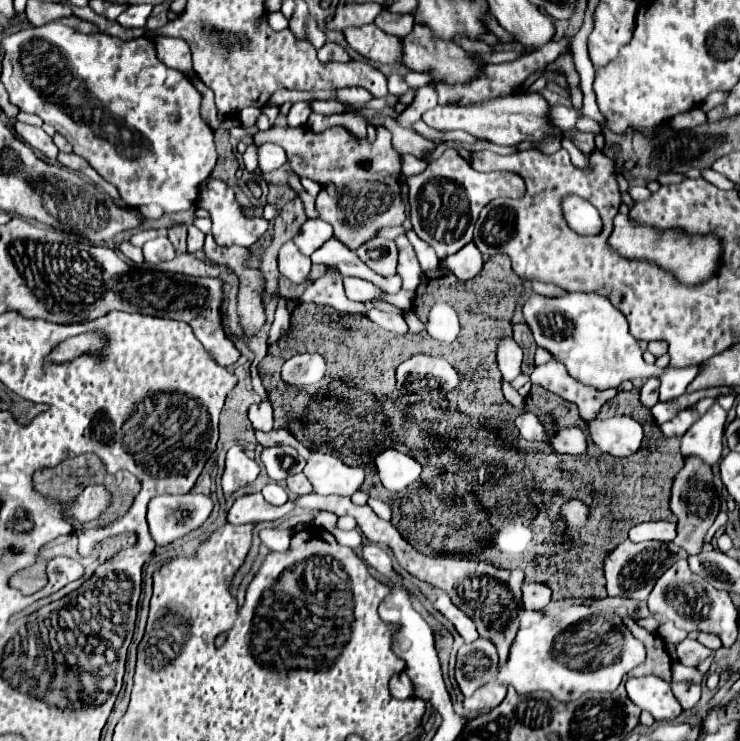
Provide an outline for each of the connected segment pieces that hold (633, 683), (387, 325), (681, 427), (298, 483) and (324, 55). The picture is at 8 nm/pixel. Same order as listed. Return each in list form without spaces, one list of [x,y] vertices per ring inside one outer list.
[[[648,675],[648,677],[630,677],[626,681],[628,697],[644,711],[650,711],[654,719],[674,719],[682,713],[678,699],[674,697],[670,683]]]
[[[372,309],[372,311],[368,311],[368,317],[370,317],[376,325],[380,325],[380,327],[384,327],[386,331],[392,331],[392,333],[396,333],[396,335],[404,335],[404,333],[408,331],[408,325],[406,325],[404,317],[398,315],[398,313],[384,313],[384,311],[380,311],[380,309]]]
[[[700,399],[692,407],[680,411],[678,415],[674,415],[672,419],[668,419],[666,423],[660,425],[662,433],[666,437],[682,437],[692,427],[694,419],[698,419],[698,415],[704,415],[704,411],[710,409],[710,403],[714,403],[714,399]]]
[[[302,473],[290,475],[290,479],[286,479],[286,485],[288,485],[288,489],[290,489],[292,493],[296,493],[296,495],[312,493],[312,485],[308,483],[308,479],[306,479]]]
[[[326,43],[322,49],[318,49],[318,59],[322,63],[328,63],[328,61],[342,61],[342,63],[346,63],[346,61],[350,61],[348,53],[338,43]]]

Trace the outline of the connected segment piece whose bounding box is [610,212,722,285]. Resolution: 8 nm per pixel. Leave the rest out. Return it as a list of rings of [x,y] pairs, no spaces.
[[[620,212],[614,217],[614,231],[610,235],[610,247],[614,247],[622,257],[646,259],[646,261],[658,263],[662,269],[670,271],[680,283],[686,283],[686,285],[698,285],[706,281],[716,271],[720,263],[720,251],[722,251],[714,235],[690,237],[690,235],[682,235],[682,231],[674,235],[668,231],[660,233],[660,231],[654,231],[654,227],[642,227],[642,225],[630,223],[628,215]]]

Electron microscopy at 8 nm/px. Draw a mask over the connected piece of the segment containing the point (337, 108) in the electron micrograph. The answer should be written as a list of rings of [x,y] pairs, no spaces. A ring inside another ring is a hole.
[[[312,101],[310,107],[312,107],[314,113],[324,113],[324,115],[328,115],[328,113],[342,113],[346,109],[346,105],[342,105],[338,101]]]

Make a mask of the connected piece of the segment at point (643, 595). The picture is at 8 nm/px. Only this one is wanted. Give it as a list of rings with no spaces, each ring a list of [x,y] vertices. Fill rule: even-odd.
[[[626,539],[606,557],[606,563],[604,563],[608,597],[628,597],[628,599],[640,599],[640,601],[648,599],[654,583],[662,577],[662,573],[668,567],[672,567],[674,561],[676,561],[674,543],[660,543],[660,541],[632,543]]]

